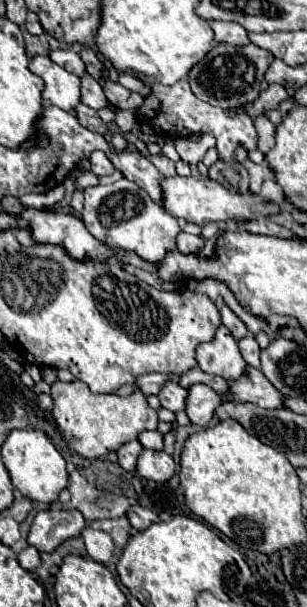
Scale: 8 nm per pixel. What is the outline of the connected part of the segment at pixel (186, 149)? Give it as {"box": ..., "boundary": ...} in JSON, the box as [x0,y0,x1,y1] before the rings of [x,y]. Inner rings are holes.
{"box":[175,134,216,166],"boundary":[[[204,134],[201,141],[193,145],[193,141],[188,138],[178,138],[175,148],[180,158],[191,166],[196,166],[200,162],[206,151],[214,147],[216,140],[212,135]]]}

